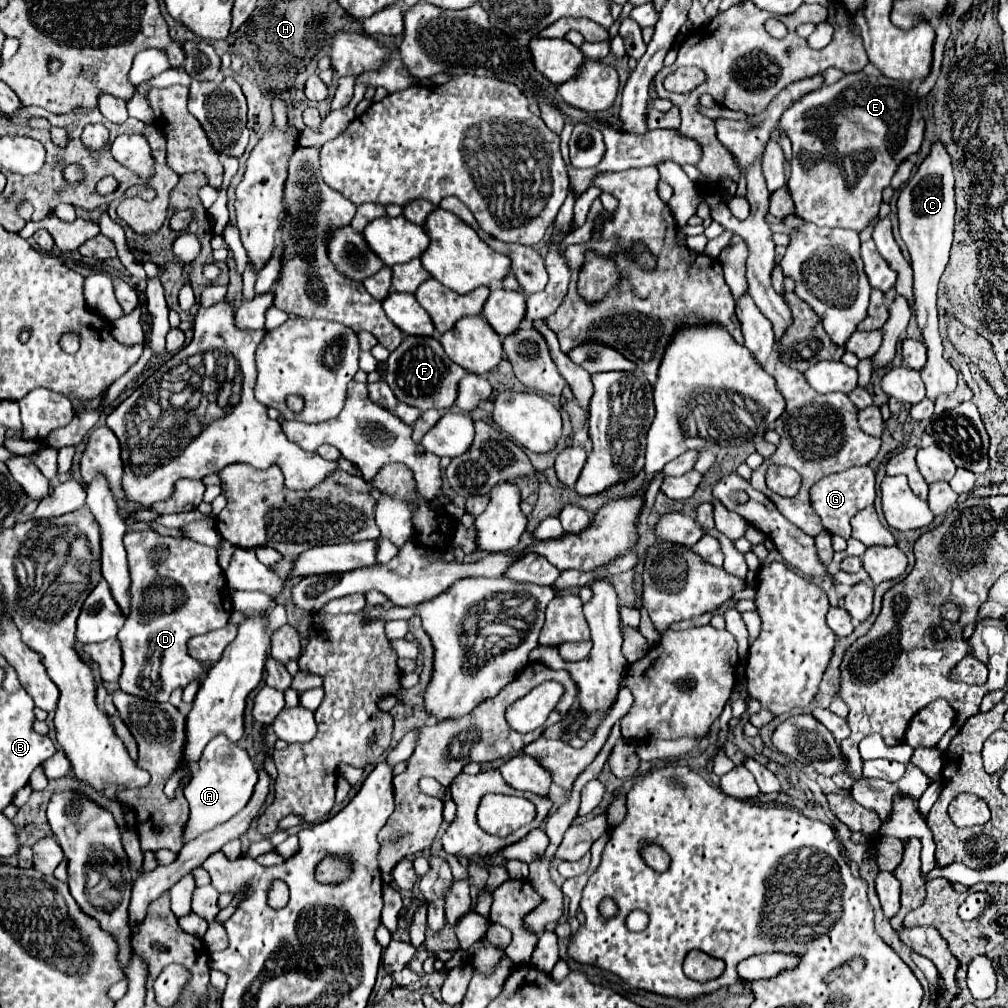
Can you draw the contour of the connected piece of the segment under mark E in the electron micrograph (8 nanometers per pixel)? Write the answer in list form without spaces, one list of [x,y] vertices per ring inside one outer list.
[[[853,72],[797,100],[781,116],[779,128],[787,130],[793,144],[793,158],[797,158],[797,216],[817,226],[861,232],[879,214],[881,194],[889,186],[897,166],[919,152],[925,120],[919,110],[917,94],[909,84],[885,76],[875,78],[865,72]]]

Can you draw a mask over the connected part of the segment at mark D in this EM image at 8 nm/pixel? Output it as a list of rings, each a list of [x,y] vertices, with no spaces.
[[[143,530],[143,532],[127,532],[123,544],[127,550],[131,570],[133,610],[117,636],[123,648],[123,662],[125,662],[119,686],[123,692],[131,696],[139,696],[153,702],[169,702],[169,696],[175,688],[185,688],[193,678],[203,678],[205,674],[203,664],[193,660],[187,652],[189,638],[223,628],[229,622],[233,606],[231,600],[227,602],[225,574],[217,564],[215,548],[197,544],[187,538],[171,538],[153,530]]]

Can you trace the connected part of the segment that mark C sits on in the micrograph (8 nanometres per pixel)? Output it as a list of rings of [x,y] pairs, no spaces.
[[[935,140],[929,154],[921,162],[917,174],[901,188],[899,200],[899,230],[901,238],[911,254],[913,264],[913,314],[917,316],[917,324],[923,332],[923,342],[929,350],[929,360],[921,370],[921,378],[927,388],[927,398],[937,400],[941,394],[951,394],[957,388],[957,372],[943,358],[943,344],[937,328],[937,284],[949,262],[949,250],[953,242],[953,218],[955,218],[955,178],[951,156],[945,150],[945,144]]]

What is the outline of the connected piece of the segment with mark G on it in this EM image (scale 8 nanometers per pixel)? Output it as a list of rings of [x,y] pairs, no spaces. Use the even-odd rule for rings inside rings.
[[[853,466],[845,472],[837,472],[833,476],[821,478],[817,484],[813,484],[813,488],[809,490],[809,496],[811,496],[811,506],[819,514],[825,530],[829,534],[837,534],[849,540],[851,538],[851,526],[849,526],[851,518],[865,506],[873,504],[875,500],[875,474],[869,466]]]

